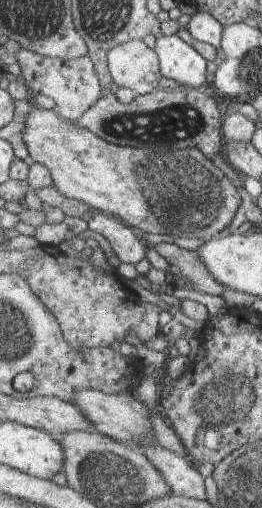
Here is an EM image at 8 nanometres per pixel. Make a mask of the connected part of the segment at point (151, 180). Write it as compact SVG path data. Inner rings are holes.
M36 105L22 121L25 122L23 140L26 141L30 161L50 168L54 186L63 196L83 200L93 212L117 216L127 226L139 228L142 232L168 233L173 237L209 241L233 222L237 210L242 207L242 190L227 176L227 172L223 172L223 168L219 168L219 164L215 164L199 148L160 150L116 145L73 121L63 119L54 109Z

